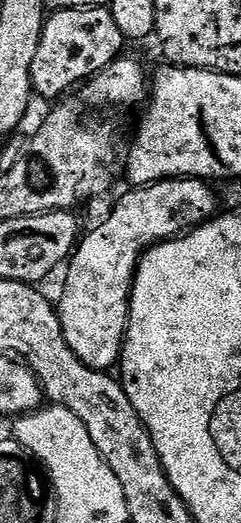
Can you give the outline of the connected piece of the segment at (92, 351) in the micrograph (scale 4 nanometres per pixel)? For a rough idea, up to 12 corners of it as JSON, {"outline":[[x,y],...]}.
{"outline":[[203,178],[129,189],[77,241],[58,313],[119,363],[136,265],[216,217]]}

